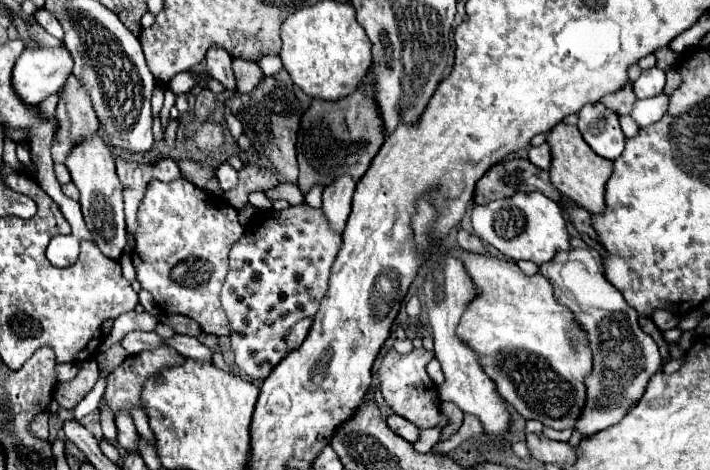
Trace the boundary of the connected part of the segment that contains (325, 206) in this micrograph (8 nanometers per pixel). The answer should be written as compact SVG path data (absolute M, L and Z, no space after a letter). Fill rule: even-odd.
M346 174L324 188L322 210L324 210L324 216L330 224L330 230L334 230L334 234L344 232L346 220L350 216L350 204L352 204L354 188L356 188L354 180Z

